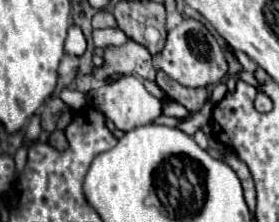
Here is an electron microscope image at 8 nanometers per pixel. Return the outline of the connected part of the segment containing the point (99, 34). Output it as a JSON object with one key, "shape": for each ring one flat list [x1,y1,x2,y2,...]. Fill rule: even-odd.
{"shape":[[97,29,93,31,93,45,107,47,107,45,125,45,127,37,121,29]]}

